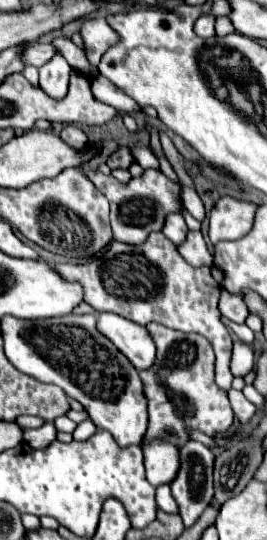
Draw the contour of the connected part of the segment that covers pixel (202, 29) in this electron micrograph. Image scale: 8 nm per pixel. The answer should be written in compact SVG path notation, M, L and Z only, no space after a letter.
M200 16L194 24L194 32L200 36L200 38L210 38L214 36L214 16Z

